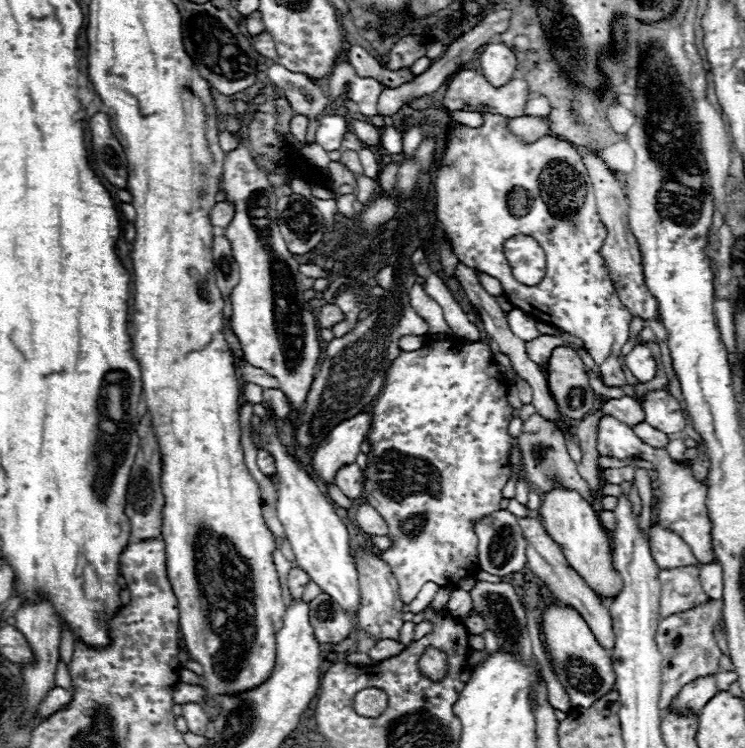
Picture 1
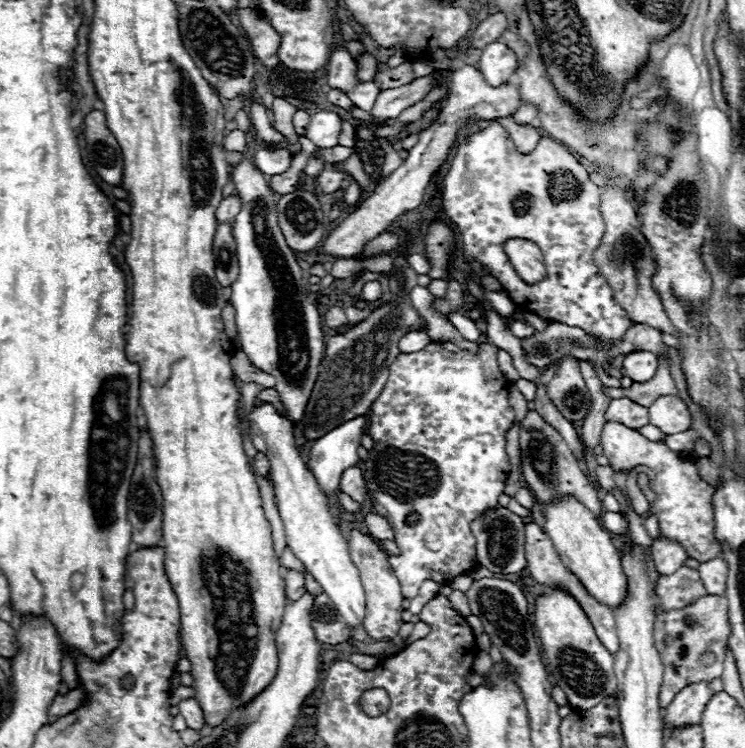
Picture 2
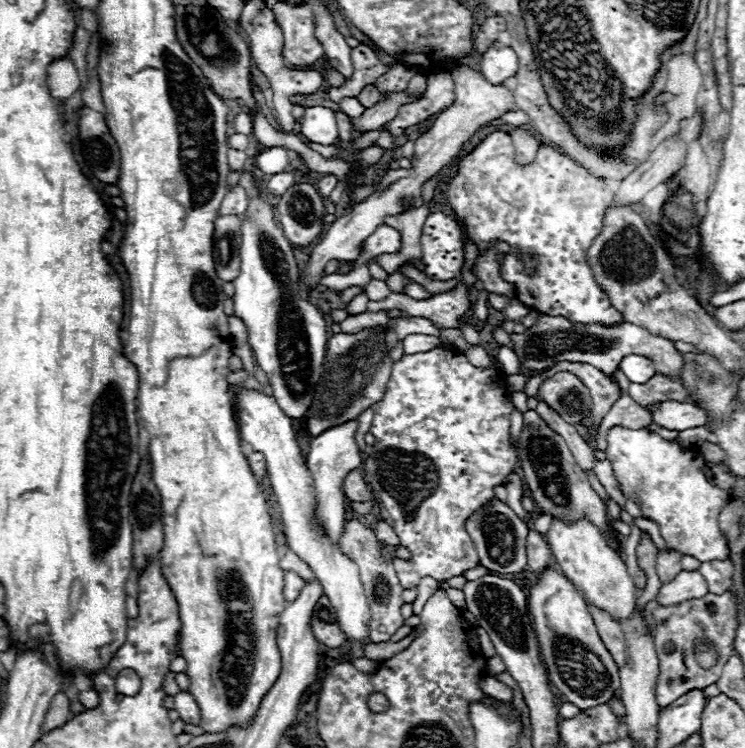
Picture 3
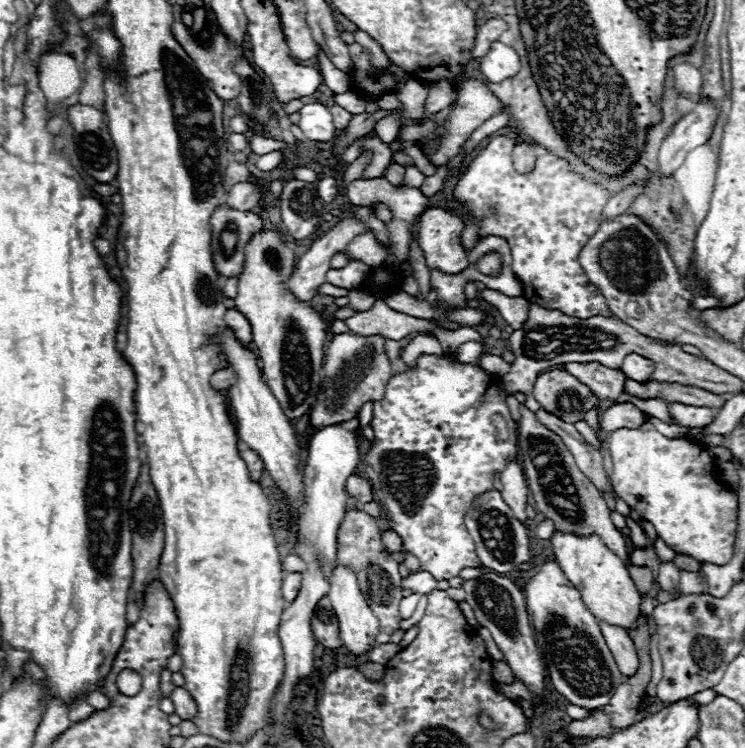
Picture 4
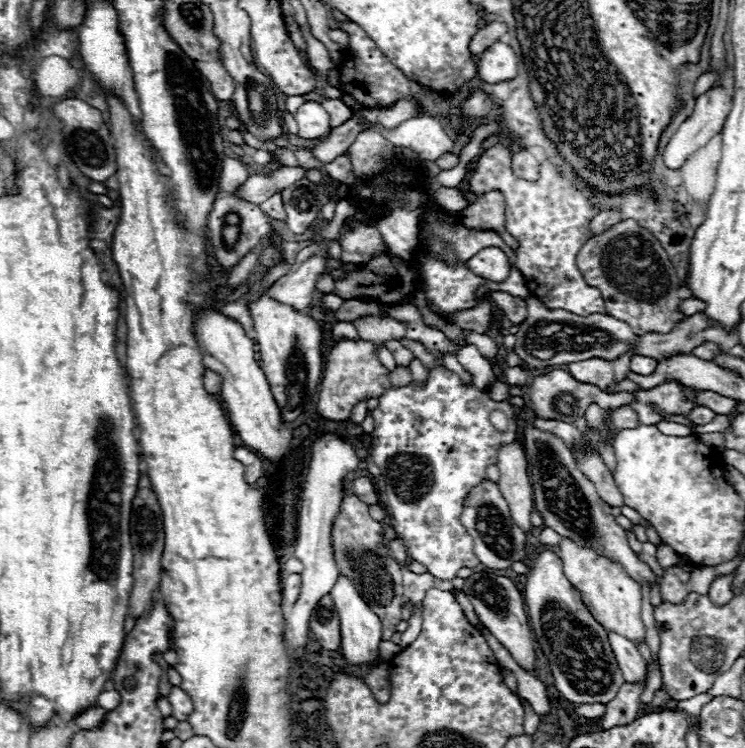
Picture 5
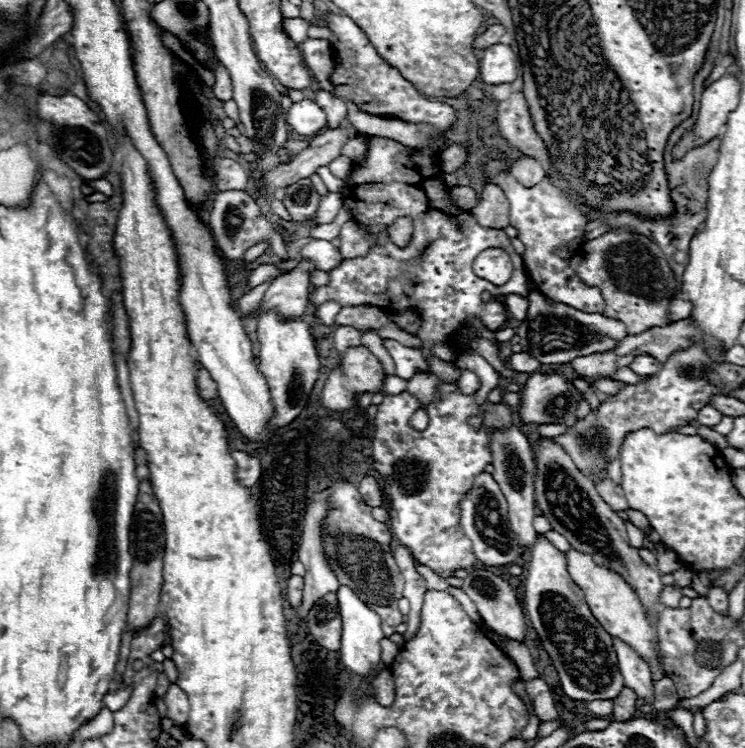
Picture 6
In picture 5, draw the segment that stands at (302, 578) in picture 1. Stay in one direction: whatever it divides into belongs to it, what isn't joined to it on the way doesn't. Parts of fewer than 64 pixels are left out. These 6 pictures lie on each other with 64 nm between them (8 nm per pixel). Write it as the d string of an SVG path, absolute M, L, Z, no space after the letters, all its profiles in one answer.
M290 574L290 576L286 578L286 582L284 582L284 600L286 600L288 604L294 604L294 602L298 600L298 596L300 596L300 586L302 586L300 574Z

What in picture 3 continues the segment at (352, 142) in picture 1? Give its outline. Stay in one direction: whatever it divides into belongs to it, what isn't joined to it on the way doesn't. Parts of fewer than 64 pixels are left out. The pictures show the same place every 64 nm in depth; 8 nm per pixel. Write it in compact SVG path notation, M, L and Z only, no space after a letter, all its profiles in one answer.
M336 112L336 116L338 116L338 132L340 132L340 140L342 140L344 144L350 144L350 142L352 142L354 138L358 138L360 134L354 132L354 126L352 126L350 118L348 118L344 112Z

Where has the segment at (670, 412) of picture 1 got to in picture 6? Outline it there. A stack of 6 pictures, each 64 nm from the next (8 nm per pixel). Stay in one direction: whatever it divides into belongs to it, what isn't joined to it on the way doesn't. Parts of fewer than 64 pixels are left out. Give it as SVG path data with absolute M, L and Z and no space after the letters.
M704 406L700 412L698 412L698 418L696 422L702 424L702 426L716 426L720 420L722 420L722 412L718 412L714 406Z

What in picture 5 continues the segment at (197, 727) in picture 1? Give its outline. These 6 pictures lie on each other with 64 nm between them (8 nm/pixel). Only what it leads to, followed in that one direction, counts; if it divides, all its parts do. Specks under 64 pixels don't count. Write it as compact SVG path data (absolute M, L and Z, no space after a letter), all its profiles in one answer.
M172 686L170 694L168 694L166 698L168 698L168 702L172 704L172 716L174 716L178 722L188 720L188 716L190 716L190 714L192 714L192 710L194 710L190 696L188 696L182 688Z

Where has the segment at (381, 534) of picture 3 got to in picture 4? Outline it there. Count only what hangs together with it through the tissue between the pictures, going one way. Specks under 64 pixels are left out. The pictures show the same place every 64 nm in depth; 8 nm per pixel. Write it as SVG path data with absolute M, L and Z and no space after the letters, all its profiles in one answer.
M384 532L384 534L382 534L382 542L386 544L386 548L388 548L392 554L400 554L400 552L402 552L402 538L400 538L396 532Z

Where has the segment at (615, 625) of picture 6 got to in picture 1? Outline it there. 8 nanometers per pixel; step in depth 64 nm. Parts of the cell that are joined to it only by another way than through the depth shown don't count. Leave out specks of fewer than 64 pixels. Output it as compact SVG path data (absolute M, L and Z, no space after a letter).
M552 490L542 496L540 516L550 538L562 548L570 568L574 568L598 596L612 600L622 590L622 576L614 570L610 538L592 506L574 490Z

